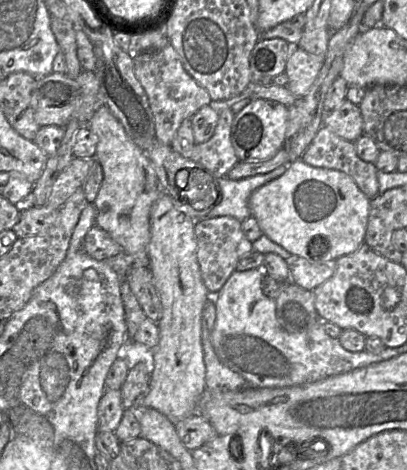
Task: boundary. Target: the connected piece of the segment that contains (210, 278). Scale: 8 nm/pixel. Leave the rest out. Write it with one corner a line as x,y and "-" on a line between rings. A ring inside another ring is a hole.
231,216
197,221
194,234
197,245
197,260
204,286
209,293
217,294
236,270
238,261
253,251
252,242
244,236
241,222

